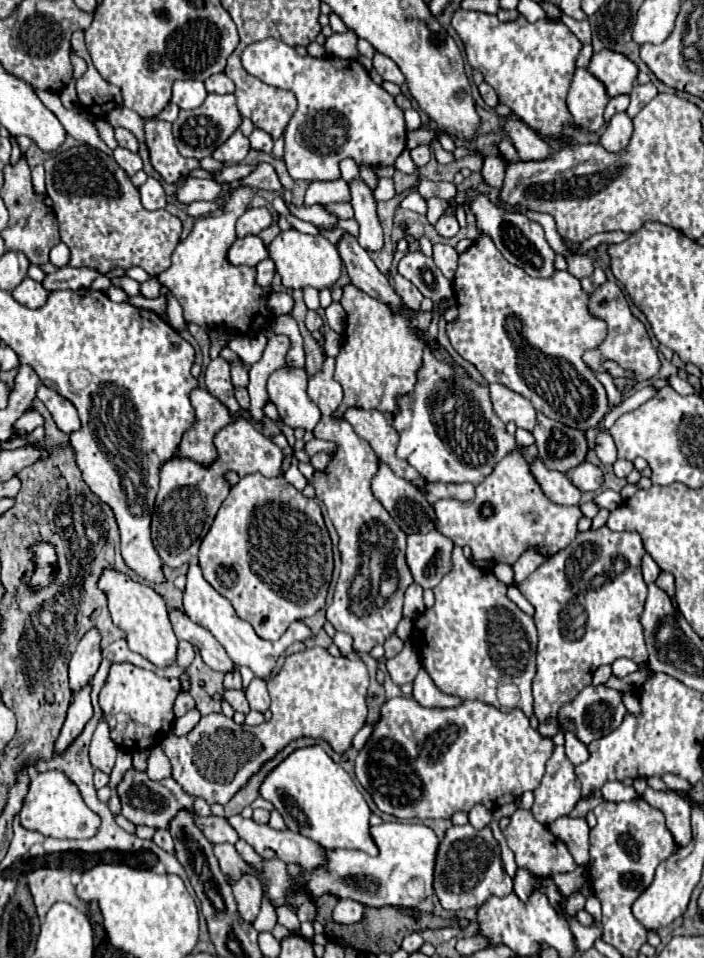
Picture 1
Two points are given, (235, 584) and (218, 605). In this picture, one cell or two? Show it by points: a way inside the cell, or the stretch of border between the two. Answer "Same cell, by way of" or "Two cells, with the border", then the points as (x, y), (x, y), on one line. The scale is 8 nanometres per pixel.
Two cells, with the border (196, 560), (208, 584), (222, 594), (224, 598), (227, 598), (235, 608), (236, 614), (242, 620), (249, 622), (256, 631), (256, 634), (262, 638)

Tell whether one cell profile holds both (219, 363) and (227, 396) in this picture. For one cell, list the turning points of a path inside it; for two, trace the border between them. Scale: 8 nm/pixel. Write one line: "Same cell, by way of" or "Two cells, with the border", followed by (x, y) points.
Same cell, by way of (210, 382)

